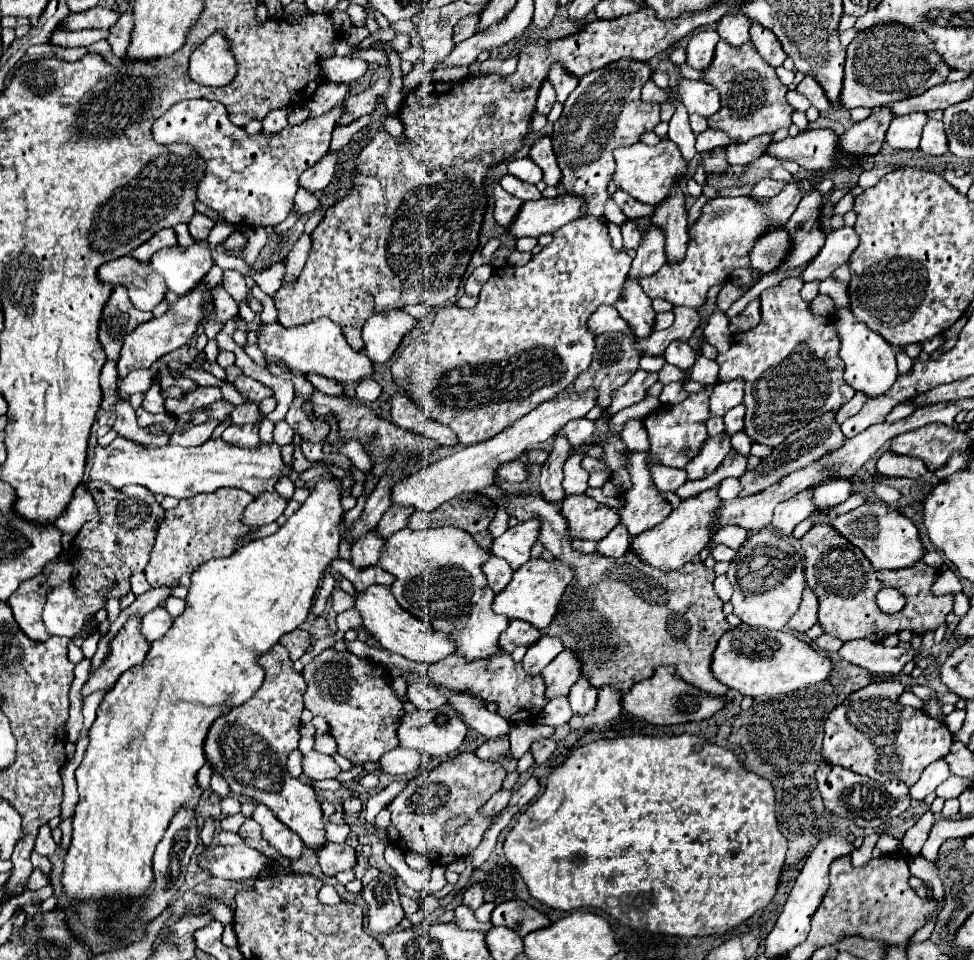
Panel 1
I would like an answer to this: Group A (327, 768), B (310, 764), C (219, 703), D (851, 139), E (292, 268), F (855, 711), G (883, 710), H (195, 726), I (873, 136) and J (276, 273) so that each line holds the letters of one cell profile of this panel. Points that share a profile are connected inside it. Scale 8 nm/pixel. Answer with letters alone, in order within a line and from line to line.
A B
C H
D I
E
F G
J

